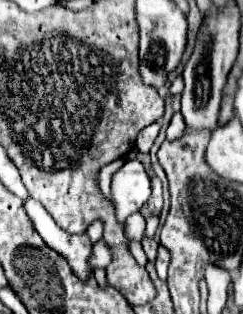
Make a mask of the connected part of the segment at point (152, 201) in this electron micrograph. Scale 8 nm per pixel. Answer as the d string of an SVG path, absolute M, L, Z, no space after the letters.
M152 177L152 195L140 209L140 213L144 219L148 219L152 215L160 215L160 211L162 211L162 183L158 177Z

